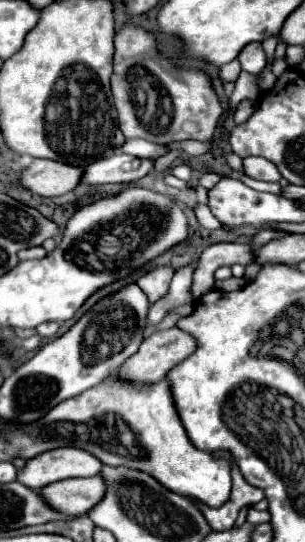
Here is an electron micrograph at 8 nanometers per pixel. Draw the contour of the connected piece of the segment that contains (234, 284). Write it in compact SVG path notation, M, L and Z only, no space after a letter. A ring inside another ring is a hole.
M229 278L229 280L217 280L215 282L215 288L217 290L223 290L223 292L233 292L233 290L239 290L245 286L245 278Z

